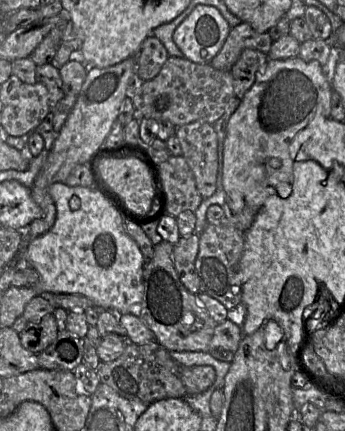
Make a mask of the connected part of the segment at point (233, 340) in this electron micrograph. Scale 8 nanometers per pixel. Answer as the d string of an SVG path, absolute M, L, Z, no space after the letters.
M225 320L215 327L208 353L214 358L231 362L242 338L240 326Z

